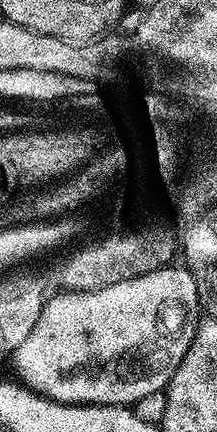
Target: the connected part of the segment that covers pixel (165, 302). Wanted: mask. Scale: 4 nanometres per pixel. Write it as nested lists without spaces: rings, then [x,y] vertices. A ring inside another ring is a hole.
[[[182,264],[161,266],[159,270],[153,270],[144,276],[126,280],[120,284],[106,286],[103,290],[80,290],[62,294],[56,298],[50,296],[45,299],[45,306],[42,307],[42,314],[36,322],[35,328],[27,340],[20,344],[16,352],[20,356],[22,370],[27,378],[25,381],[30,383],[39,393],[45,394],[54,402],[62,402],[65,406],[130,406],[146,396],[151,396],[152,393],[165,391],[172,376],[180,368],[194,338],[198,335],[200,303],[196,280]]]

